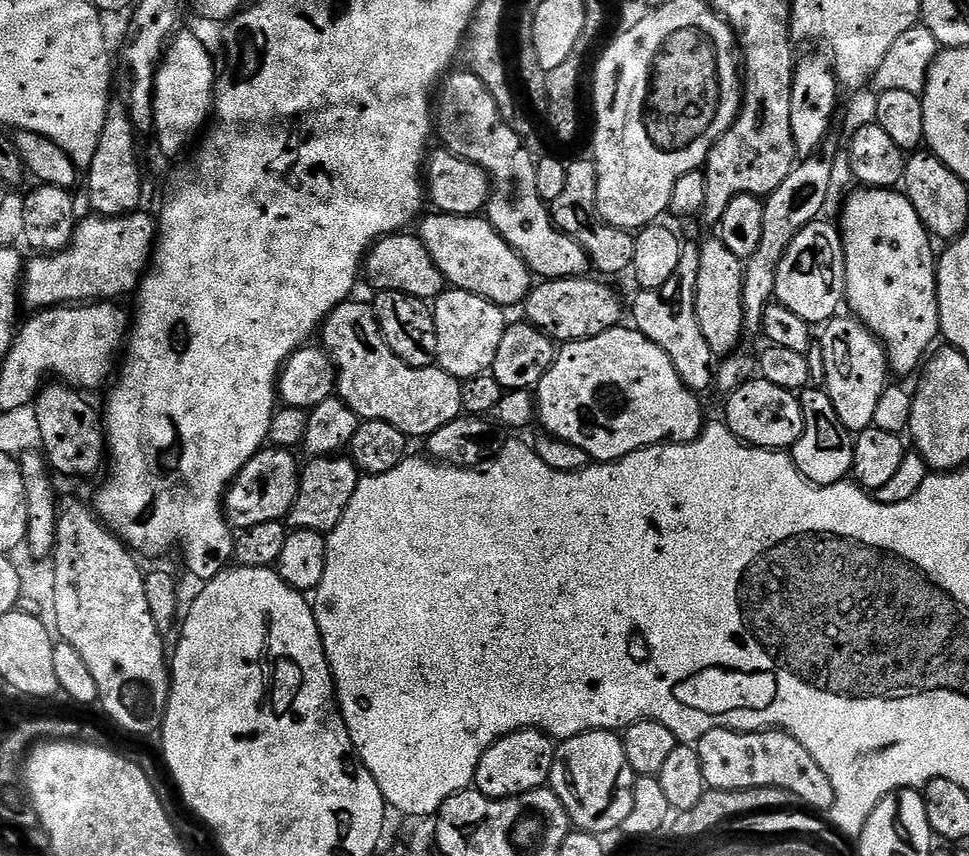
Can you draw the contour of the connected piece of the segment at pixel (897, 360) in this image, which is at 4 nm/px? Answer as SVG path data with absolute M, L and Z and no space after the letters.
M863 186L857 187L855 190L857 192L849 194L848 201L845 202L844 209L840 212L840 220L838 219L840 241L844 247L844 298L846 308L855 319L859 320L880 341L884 353L888 355L889 369L895 375L897 372L900 376L908 376L912 371L913 375L923 365L930 349L937 343L937 341L935 342L936 336L938 340L938 337L941 335L940 315L938 314L938 290L936 289L936 261L938 259L938 252L937 249L932 249L932 244L934 245L933 237L929 236L928 229L925 228L922 218L918 218L918 210L914 210L914 206L908 201L908 197L904 195L903 191L886 188L865 188Z

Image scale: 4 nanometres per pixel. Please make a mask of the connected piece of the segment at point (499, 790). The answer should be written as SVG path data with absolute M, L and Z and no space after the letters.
M523 728L509 736L495 740L478 762L474 787L486 798L501 800L538 790L548 784L550 770L554 766L557 741L536 728Z

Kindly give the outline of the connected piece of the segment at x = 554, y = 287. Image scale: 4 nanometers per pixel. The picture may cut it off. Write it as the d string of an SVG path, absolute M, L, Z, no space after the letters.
M567 276L564 280L544 280L529 292L522 305L523 319L544 332L553 342L572 344L575 340L598 338L606 330L621 327L626 306L603 279L588 280L584 276Z

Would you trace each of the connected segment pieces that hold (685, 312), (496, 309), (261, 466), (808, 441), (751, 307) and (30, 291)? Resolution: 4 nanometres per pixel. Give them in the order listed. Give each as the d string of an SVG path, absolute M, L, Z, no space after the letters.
M685 243L681 258L674 274L660 289L637 291L636 301L630 304L630 320L636 331L664 351L666 358L674 362L678 378L694 393L704 394L714 384L714 357L706 338L702 338L702 326L698 326L696 313L696 291L698 290L698 270L700 269L700 250L694 243Z
M449 287L436 297L434 311L438 330L438 367L461 382L472 376L485 375L492 367L494 354L498 354L498 342L502 342L506 327L505 309L478 294Z
M268 446L261 449L236 475L225 496L225 515L233 529L243 530L287 517L300 485L300 464L293 456L287 449Z
M809 386L799 393L799 397L804 425L798 442L790 449L792 461L808 482L817 484L819 488L847 481L854 462L853 433L842 426L827 392L819 387Z
M804 158L795 168L786 174L782 186L774 190L764 200L762 214L762 239L758 241L758 250L744 265L744 281L742 282L742 310L744 326L749 333L760 332L760 323L764 311L773 303L776 295L776 279L778 266L782 266L782 258L786 250L790 250L790 242L798 238L798 234L807 224L821 219L824 207L828 204L828 195L832 192L832 168L821 158Z
M137 210L131 216L90 215L79 221L76 233L62 252L36 254L24 265L22 277L22 304L28 310L43 310L61 306L75 306L93 302L116 302L119 296L131 297L139 289L144 273L150 267L153 251L158 239L158 224L144 213Z

